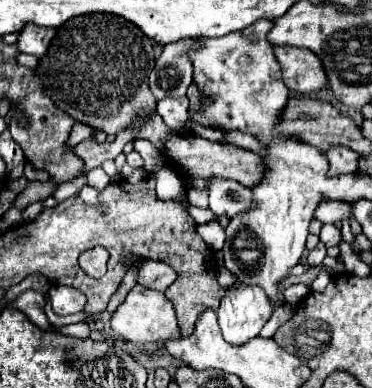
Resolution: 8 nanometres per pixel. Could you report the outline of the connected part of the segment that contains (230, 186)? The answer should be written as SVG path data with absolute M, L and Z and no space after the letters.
M211 177L207 183L209 183L207 185L209 187L209 209L217 217L223 215L223 217L231 219L231 215L247 211L247 207L253 201L251 191L237 181Z

